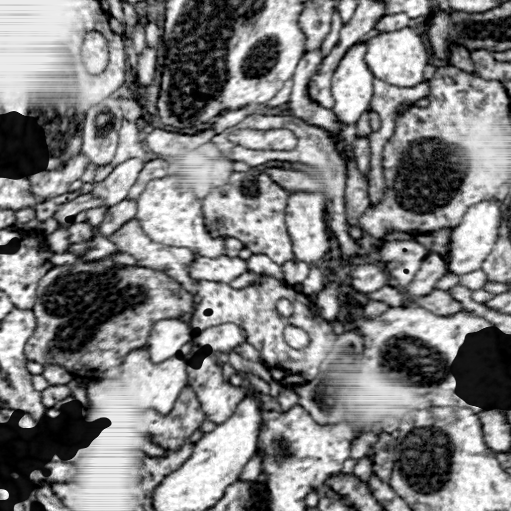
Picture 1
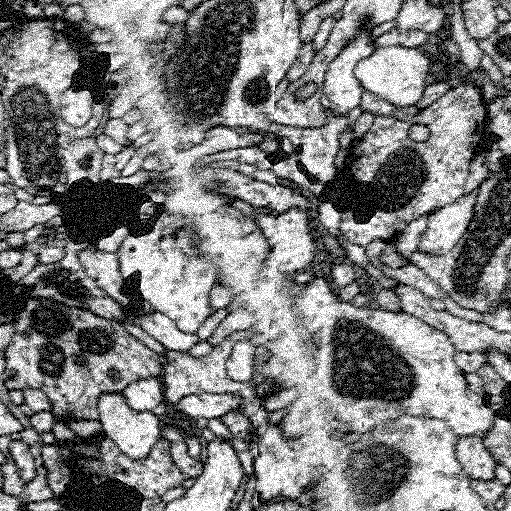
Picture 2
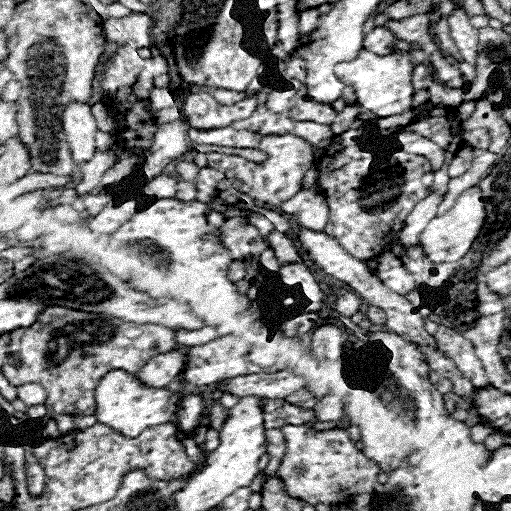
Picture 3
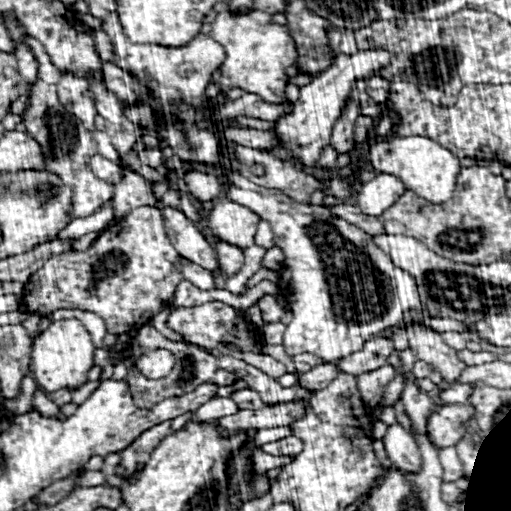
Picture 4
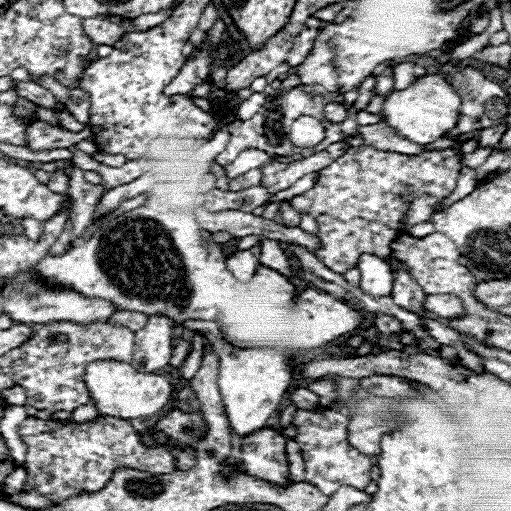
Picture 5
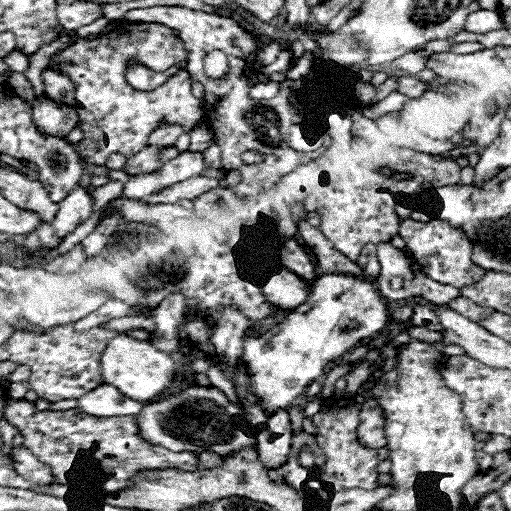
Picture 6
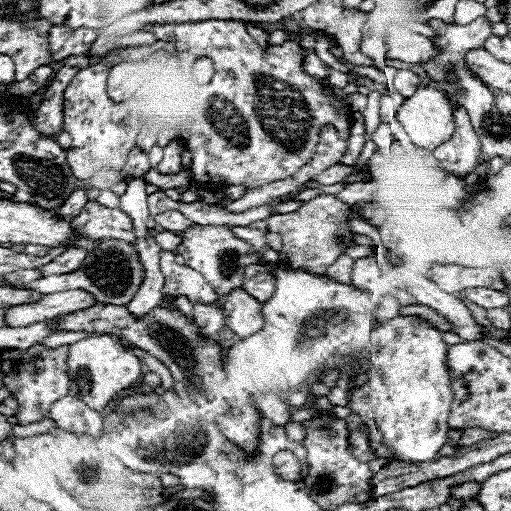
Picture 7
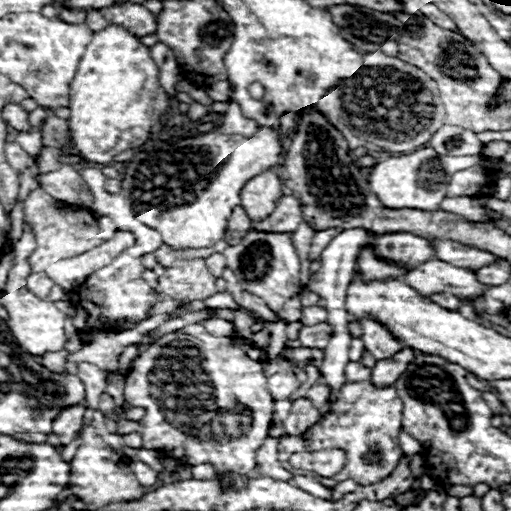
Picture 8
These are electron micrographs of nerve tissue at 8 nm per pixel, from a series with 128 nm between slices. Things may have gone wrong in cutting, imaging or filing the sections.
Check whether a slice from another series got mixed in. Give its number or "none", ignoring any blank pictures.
none

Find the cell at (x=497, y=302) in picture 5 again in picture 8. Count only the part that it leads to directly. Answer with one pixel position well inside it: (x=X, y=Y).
(x=65, y=184)

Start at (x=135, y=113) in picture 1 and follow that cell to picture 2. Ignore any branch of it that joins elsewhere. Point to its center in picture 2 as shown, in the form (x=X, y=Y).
(x=106, y=144)

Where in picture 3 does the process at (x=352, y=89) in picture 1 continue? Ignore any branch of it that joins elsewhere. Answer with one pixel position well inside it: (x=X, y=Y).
(x=338, y=37)

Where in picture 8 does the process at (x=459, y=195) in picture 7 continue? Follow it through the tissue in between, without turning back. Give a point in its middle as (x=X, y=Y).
(x=69, y=271)

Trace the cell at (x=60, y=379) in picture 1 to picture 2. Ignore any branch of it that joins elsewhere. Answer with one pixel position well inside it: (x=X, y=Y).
(x=38, y=401)

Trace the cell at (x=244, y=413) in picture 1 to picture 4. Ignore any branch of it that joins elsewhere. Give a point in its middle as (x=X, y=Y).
(x=305, y=131)

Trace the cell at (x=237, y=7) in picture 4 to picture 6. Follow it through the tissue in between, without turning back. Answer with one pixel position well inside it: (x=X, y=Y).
(x=338, y=510)

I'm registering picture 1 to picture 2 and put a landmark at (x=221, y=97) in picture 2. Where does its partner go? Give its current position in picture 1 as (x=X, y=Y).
(x=227, y=64)

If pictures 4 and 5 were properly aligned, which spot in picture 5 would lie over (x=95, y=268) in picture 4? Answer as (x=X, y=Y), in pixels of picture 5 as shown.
(x=403, y=198)

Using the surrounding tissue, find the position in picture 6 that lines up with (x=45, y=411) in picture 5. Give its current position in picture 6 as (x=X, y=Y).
(x=47, y=398)

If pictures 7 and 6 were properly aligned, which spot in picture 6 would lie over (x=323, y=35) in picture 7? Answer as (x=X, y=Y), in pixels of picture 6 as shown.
(x=327, y=24)

